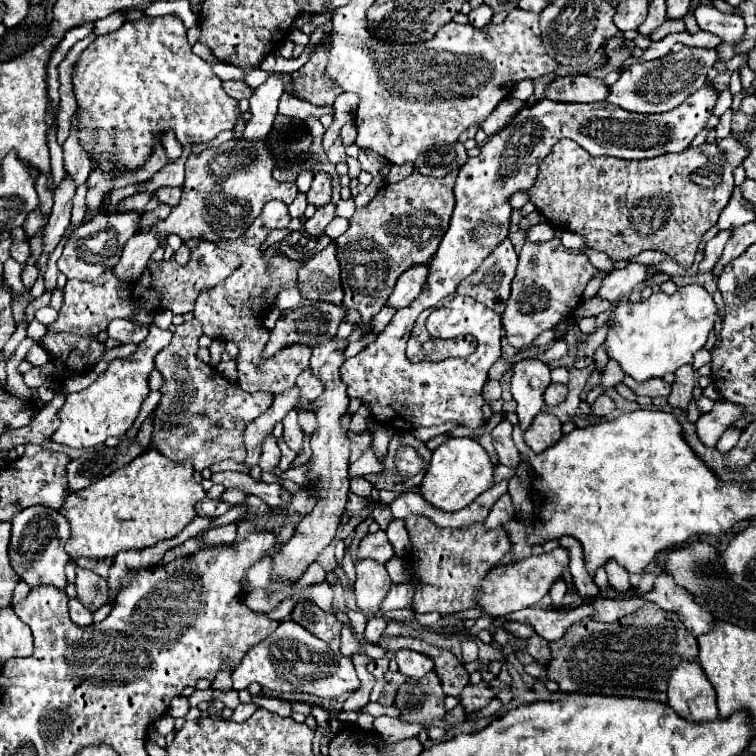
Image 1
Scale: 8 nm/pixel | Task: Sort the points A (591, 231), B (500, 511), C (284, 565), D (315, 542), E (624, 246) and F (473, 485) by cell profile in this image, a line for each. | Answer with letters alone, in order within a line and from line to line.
A E
B
C D
F

